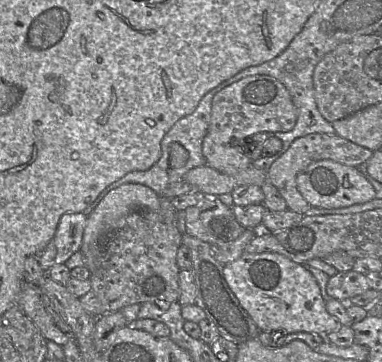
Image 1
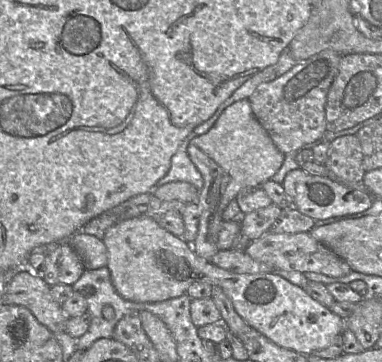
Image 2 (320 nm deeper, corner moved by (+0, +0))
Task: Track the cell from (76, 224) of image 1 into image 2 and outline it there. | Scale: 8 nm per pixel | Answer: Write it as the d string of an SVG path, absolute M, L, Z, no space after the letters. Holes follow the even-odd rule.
M67 240L47 250L42 278L50 287L56 284L72 286L84 270L84 264Z

